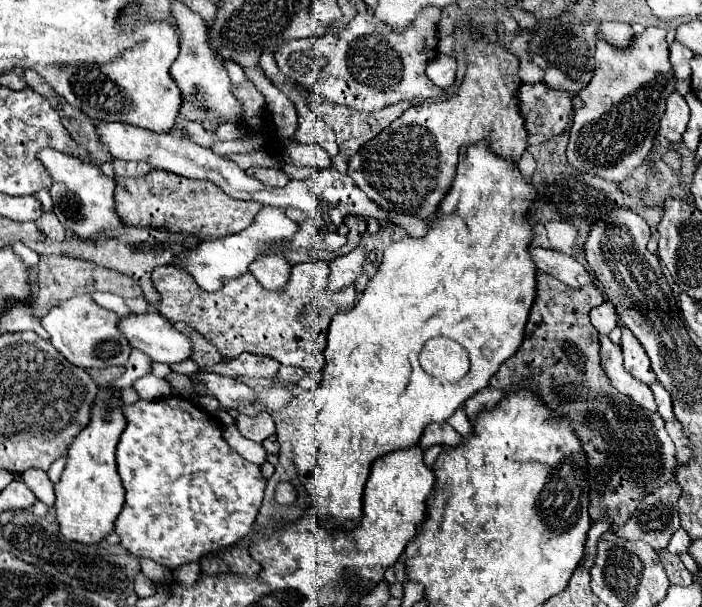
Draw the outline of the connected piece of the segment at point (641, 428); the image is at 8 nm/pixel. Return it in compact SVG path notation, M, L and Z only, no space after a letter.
M537 273L537 295L529 311L529 319L525 325L525 339L519 351L509 357L499 371L491 377L489 385L475 393L469 401L465 401L463 409L469 421L475 421L483 411L491 411L505 399L509 393L517 389L529 389L537 399L541 399L559 419L571 423L573 433L581 441L583 453L587 457L587 473L589 473L589 517L591 521L609 519L613 525L623 525L637 505L653 491L675 481L675 469L679 461L675 457L675 445L665 431L665 421L659 413L651 413L643 407L637 407L627 395L615 391L609 383L607 375L599 363L599 341L597 331L589 321L589 311L601 305L605 297L595 285L585 287L569 287L557 281L547 273Z

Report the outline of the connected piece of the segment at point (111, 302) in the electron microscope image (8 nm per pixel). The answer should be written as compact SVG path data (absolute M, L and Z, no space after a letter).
M95 291L92 294L92 298L100 306L111 311L116 311L120 318L125 318L132 313L125 304L124 299L118 295Z

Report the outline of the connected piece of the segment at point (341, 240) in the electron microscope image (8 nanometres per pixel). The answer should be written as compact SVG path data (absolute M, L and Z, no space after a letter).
M329 231L329 233L325 233L325 245L327 245L327 249L329 251L337 251L339 247L343 247L345 245L345 237L343 235L339 235L339 233L335 233L335 231Z

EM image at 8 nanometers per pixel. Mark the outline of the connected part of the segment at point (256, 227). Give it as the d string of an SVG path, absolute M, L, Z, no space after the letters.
M263 205L263 209L257 213L257 217L253 219L253 223L247 229L243 229L235 235L221 237L221 239L203 241L199 245L191 247L189 251L173 257L171 265L189 273L201 289L217 291L231 277L241 277L243 273L247 273L249 263L253 263L259 255L263 255L271 245L279 243L281 239L291 239L295 235L295 231L297 231L297 223L293 223L285 213L281 213L281 209L277 209L273 205Z

